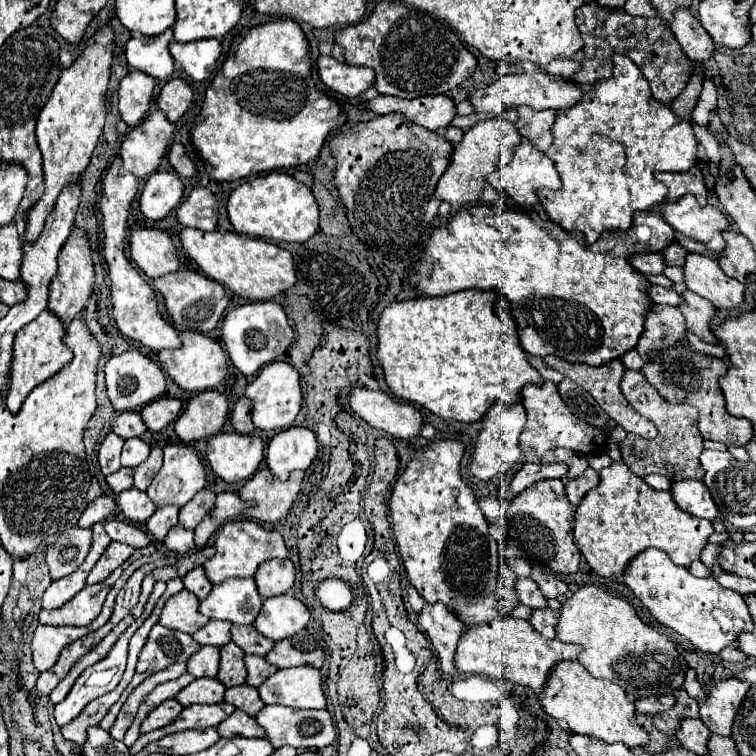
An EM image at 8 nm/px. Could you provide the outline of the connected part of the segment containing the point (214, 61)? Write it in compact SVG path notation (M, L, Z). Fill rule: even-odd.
M216 38L196 40L196 42L172 42L170 54L182 64L182 70L192 80L210 80L218 72L218 60L222 54L222 44Z

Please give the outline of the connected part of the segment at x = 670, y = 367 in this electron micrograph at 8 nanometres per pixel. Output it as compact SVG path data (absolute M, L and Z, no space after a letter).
M676 346L672 350L662 350L654 360L646 362L642 368L644 376L660 392L660 396L670 404L692 404L698 408L698 428L704 440L724 442L726 446L746 446L754 438L754 426L748 420L730 416L724 408L724 396L718 386L718 378L726 374L726 362L714 356L698 354Z

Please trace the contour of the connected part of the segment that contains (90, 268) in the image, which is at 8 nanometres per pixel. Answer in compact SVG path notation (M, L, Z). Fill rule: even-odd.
M72 228L72 234L68 236L60 256L58 256L58 274L50 282L50 298L48 308L62 318L62 322L68 326L72 318L82 312L92 296L94 290L94 262L92 262L92 250L90 250L90 238L84 228Z

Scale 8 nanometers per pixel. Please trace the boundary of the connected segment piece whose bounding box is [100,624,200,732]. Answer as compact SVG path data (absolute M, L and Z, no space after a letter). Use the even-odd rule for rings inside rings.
M156 624L148 636L148 642L144 644L140 658L138 658L138 666L134 672L132 682L128 684L128 688L124 690L124 694L120 696L120 700L108 710L106 718L100 722L100 728L104 728L106 732L112 728L122 704L126 702L128 694L148 676L168 668L174 662L186 662L192 654L196 654L200 650L200 644L192 640L192 636L178 632L178 630L168 630L160 624Z

